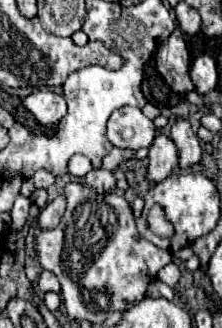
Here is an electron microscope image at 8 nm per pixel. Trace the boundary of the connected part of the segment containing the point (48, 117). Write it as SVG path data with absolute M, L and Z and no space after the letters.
M38 89L24 99L26 109L46 127L58 125L60 119L68 113L64 97L54 89Z

